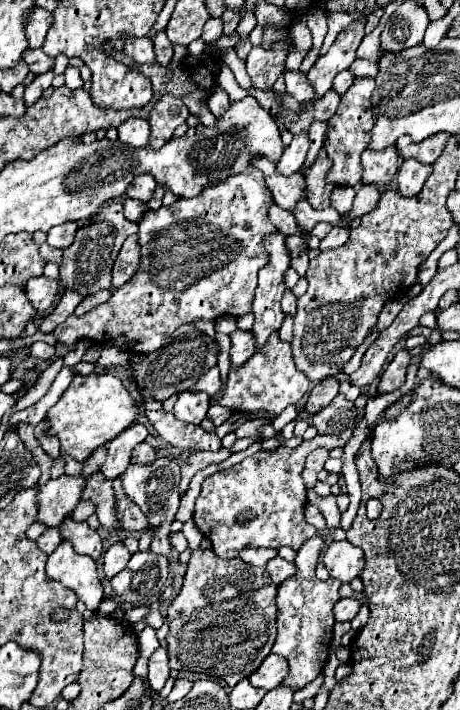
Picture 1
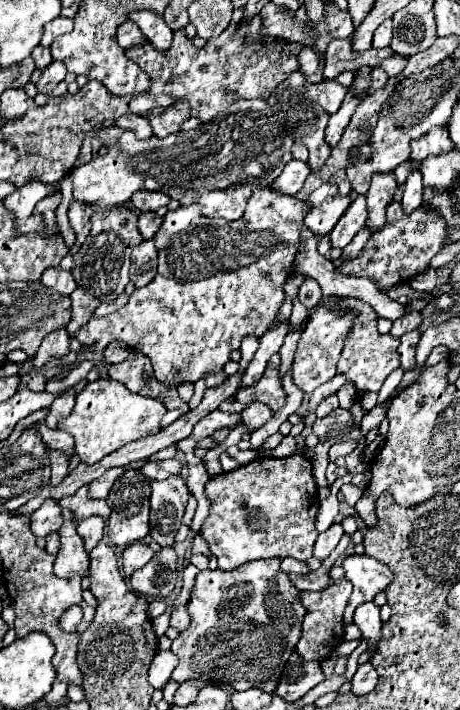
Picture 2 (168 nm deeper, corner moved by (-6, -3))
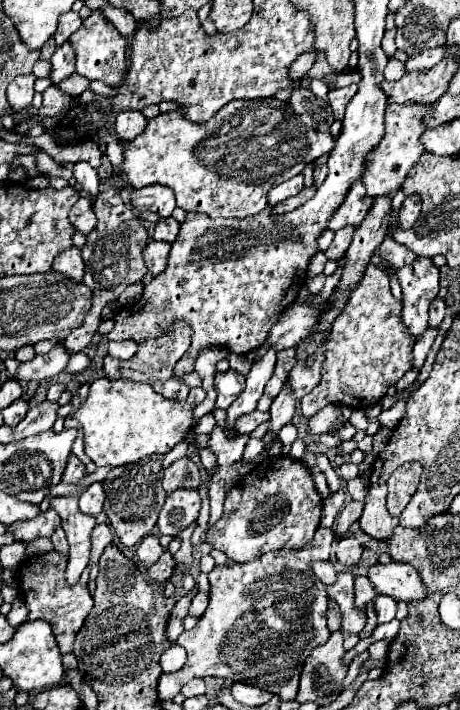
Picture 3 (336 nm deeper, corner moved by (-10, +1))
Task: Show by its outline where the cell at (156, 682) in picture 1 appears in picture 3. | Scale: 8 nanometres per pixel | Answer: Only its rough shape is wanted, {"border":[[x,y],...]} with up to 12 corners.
{"border":[[175,643],[161,655],[163,673],[185,665],[185,649]]}

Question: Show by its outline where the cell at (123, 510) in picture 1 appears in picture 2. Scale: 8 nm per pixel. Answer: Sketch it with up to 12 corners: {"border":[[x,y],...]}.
{"border":[[125,471],[111,487],[107,535],[127,547],[149,533],[151,479]]}

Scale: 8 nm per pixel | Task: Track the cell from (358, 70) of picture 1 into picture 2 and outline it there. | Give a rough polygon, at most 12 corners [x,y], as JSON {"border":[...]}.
{"border":[[403,55],[389,57],[381,63],[389,77],[405,69],[407,57]]}

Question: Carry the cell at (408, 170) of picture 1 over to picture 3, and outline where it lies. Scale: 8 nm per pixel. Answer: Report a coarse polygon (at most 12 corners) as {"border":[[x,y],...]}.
{"border":[[409,195],[399,211],[401,229],[411,229],[421,213],[421,197]]}

